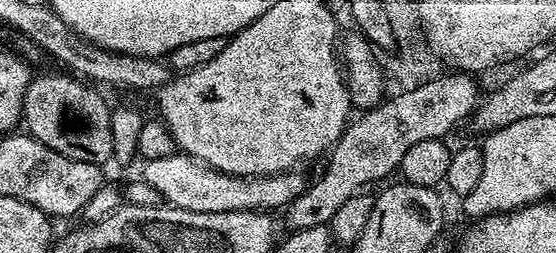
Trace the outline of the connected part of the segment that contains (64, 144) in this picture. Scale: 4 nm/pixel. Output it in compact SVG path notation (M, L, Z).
M71 74L63 76L39 76L36 75L23 99L23 119L22 123L27 124L26 131L40 140L49 150L57 154L65 154L65 158L76 160L77 162L93 162L94 164L106 165L106 160L112 159L113 150L113 130L109 130L111 121L111 108L103 101L103 96L98 87L84 82Z

